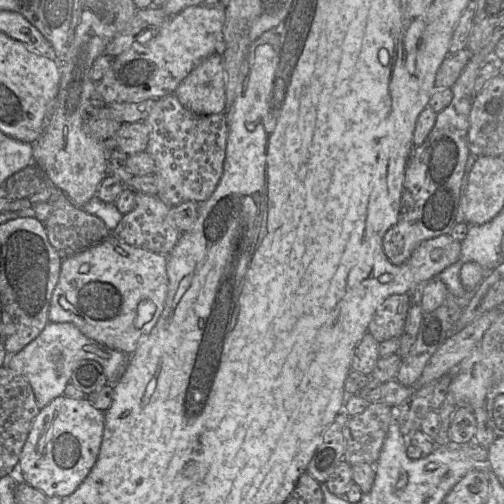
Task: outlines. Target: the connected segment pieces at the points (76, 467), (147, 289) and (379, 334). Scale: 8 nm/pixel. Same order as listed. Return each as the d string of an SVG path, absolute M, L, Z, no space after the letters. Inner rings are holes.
M61 395L35 417L18 462L17 476L21 481L41 490L46 496L68 497L84 481L97 461L105 427L105 411L95 408L87 397L75 399Z
M113 234L78 254L63 258L59 282L52 295L49 321L72 323L96 342L131 355L139 341L152 331L164 310L168 294L167 260L166 255L134 247Z
M393 294L376 309L368 332L380 343L399 338L403 332L409 310L409 294Z

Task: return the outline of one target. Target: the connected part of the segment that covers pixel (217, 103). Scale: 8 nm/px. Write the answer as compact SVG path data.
M222 53L201 61L179 84L175 95L197 115L225 113L225 69Z

